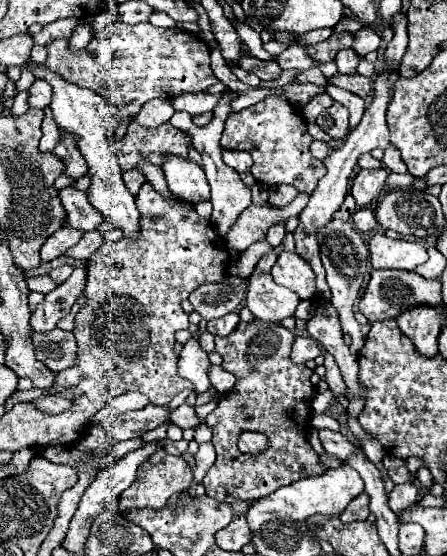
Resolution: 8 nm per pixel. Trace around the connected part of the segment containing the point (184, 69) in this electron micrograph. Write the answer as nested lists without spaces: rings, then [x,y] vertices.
[[[115,21],[95,35],[79,55],[69,53],[67,47],[69,43],[65,39],[49,41],[47,67],[51,67],[51,71],[59,73],[69,83],[89,87],[95,93],[107,97],[107,101],[119,107],[117,121],[127,119],[127,123],[131,123],[143,103],[149,99],[173,99],[181,93],[199,93],[209,85],[219,83],[211,69],[211,53],[207,43],[197,35],[177,27],[159,29],[151,23],[127,25]]]

